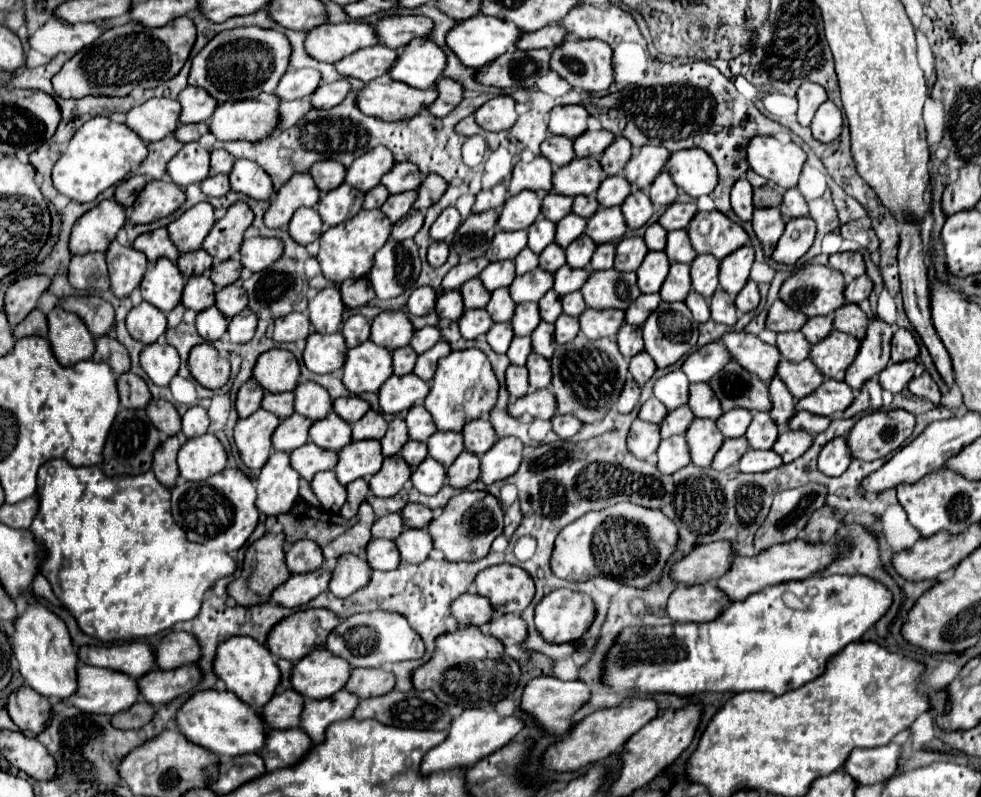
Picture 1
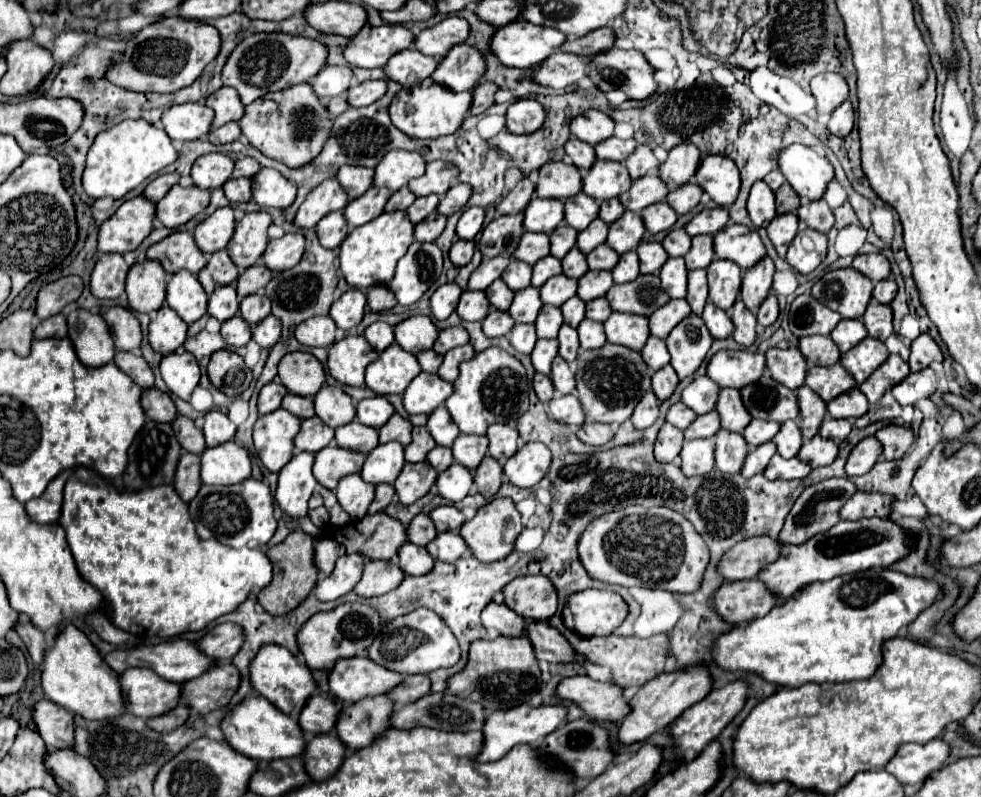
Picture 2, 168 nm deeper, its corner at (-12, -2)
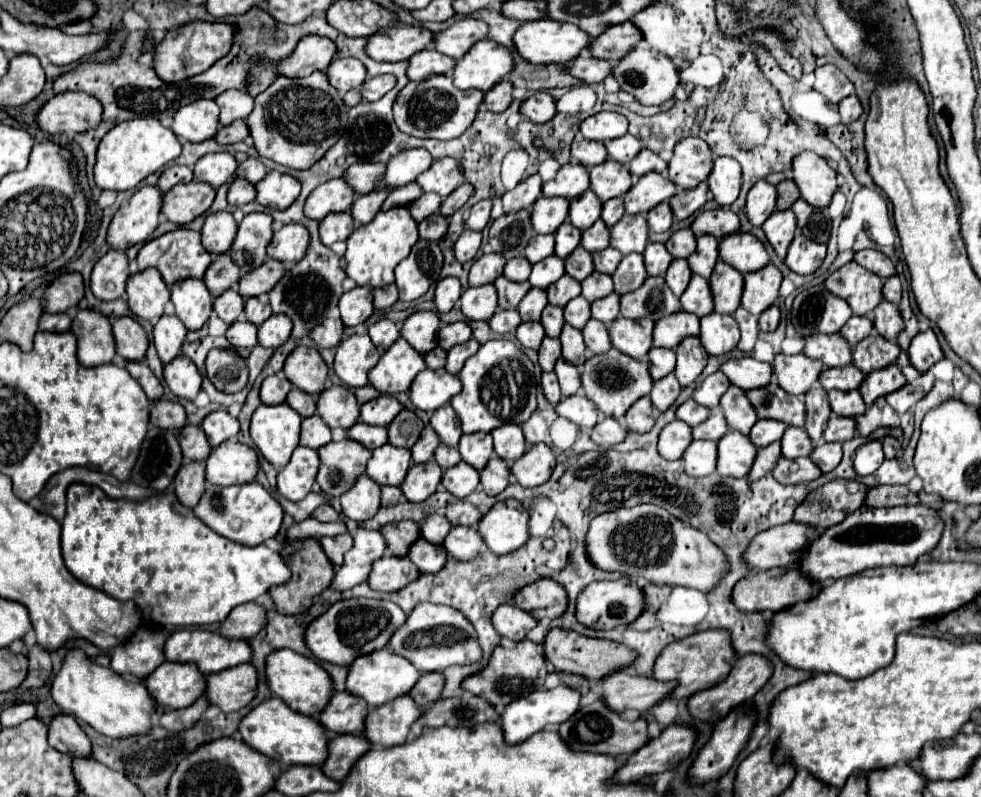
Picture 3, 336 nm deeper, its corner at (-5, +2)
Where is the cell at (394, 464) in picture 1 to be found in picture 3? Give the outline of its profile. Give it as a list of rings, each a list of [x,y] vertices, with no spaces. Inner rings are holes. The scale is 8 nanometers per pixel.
[[[437,462],[411,466],[405,482],[401,484],[403,496],[409,502],[423,502],[437,490],[437,484],[441,482],[441,474],[443,474],[443,468]]]

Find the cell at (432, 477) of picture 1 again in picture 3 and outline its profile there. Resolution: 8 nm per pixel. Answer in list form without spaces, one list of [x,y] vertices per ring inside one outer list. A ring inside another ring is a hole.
[[[459,462],[457,466],[449,468],[443,472],[443,480],[441,484],[451,492],[455,494],[457,498],[467,498],[471,492],[475,492],[477,484],[479,484],[479,472],[469,466],[467,462]]]

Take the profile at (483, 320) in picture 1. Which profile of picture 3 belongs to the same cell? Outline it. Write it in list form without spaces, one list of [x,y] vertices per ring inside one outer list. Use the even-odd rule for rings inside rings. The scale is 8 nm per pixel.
[[[497,310],[493,314],[493,318],[489,320],[489,326],[493,332],[497,334],[507,334],[511,330],[515,330],[521,324],[521,316],[517,310]]]

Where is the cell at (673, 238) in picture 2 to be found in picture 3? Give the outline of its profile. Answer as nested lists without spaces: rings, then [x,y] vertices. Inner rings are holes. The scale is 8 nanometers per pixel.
[[[691,228],[679,230],[667,240],[665,246],[673,258],[689,258],[697,248],[697,236],[693,234]]]

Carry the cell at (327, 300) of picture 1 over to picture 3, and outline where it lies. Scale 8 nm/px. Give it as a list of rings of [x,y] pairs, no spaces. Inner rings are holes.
[[[355,286],[339,300],[341,320],[345,326],[363,324],[373,314],[373,294],[367,286]]]

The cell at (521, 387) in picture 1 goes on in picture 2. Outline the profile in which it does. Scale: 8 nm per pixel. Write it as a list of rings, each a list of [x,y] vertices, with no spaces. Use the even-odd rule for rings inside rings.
[[[536,372],[534,374],[534,392],[536,392],[540,402],[550,402],[552,396],[554,396],[554,386],[552,386],[550,378],[540,374],[540,372]]]

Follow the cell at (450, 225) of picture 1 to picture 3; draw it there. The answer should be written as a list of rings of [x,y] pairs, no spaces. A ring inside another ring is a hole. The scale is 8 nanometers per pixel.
[[[481,200],[479,204],[475,204],[475,206],[471,208],[471,214],[469,214],[469,218],[465,220],[465,226],[471,228],[471,230],[481,232],[481,230],[487,226],[489,218],[491,218],[491,200]]]

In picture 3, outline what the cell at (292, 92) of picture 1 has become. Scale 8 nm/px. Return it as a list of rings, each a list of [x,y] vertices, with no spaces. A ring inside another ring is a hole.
[[[335,58],[327,68],[327,76],[331,86],[345,94],[353,88],[359,88],[367,80],[367,70],[357,58]]]

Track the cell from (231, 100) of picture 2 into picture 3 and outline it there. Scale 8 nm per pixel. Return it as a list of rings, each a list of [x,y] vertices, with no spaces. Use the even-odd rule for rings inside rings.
[[[227,90],[215,98],[221,108],[221,124],[229,126],[237,118],[247,118],[253,110],[253,98],[243,90]]]

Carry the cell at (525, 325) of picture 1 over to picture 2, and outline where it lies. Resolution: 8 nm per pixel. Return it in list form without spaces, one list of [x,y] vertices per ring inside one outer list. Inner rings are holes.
[[[544,304],[536,318],[536,334],[538,338],[556,338],[560,324],[564,322],[562,312],[556,306]]]

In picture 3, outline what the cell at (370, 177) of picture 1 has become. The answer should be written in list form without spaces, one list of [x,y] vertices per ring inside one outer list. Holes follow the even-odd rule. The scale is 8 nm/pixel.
[[[425,148],[405,150],[387,162],[385,184],[393,186],[393,188],[405,186],[405,184],[417,180],[419,174],[429,170],[429,164],[433,164],[433,158]]]

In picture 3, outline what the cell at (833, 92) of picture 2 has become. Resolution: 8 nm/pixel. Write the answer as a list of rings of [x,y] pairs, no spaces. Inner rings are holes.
[[[827,64],[815,70],[815,90],[829,102],[839,104],[843,98],[853,94],[853,82],[837,66]]]

